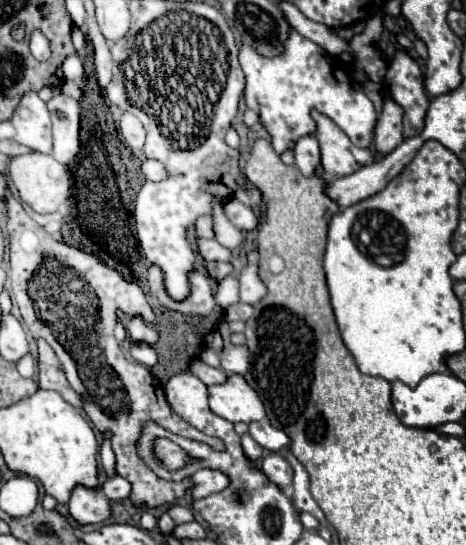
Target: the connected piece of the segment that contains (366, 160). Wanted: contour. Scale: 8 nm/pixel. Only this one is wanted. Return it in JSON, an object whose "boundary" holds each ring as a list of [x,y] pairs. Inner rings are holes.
{"boundary":[[[314,112],[312,118],[318,124],[316,140],[320,144],[322,168],[326,174],[342,178],[374,162],[374,154],[368,148],[352,146],[350,138],[330,118],[324,118],[320,112]]]}

